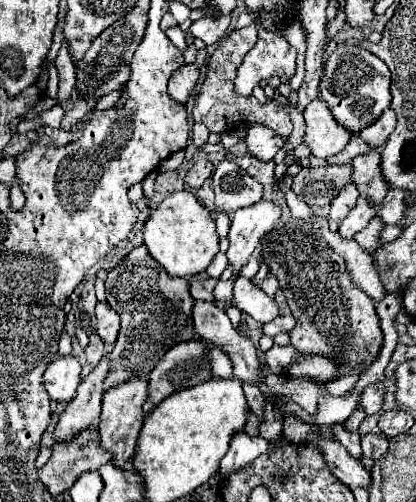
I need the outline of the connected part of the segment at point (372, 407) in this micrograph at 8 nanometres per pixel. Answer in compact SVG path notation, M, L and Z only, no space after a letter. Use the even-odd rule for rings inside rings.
M370 384L370 386L366 386L364 392L360 394L358 406L362 406L362 410L364 410L368 416L372 416L372 414L380 412L380 408L382 408L382 396L384 396L384 390L382 390L382 388L372 388L372 384Z

